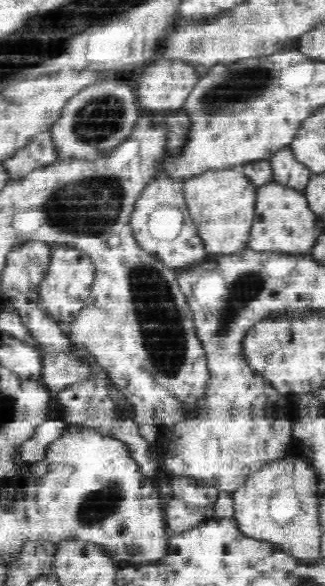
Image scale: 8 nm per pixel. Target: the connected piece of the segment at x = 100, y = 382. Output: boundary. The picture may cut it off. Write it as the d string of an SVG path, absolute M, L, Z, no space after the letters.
M71 343L71 348L67 350L67 354L71 355L75 361L79 361L82 366L90 369L90 378L85 381L69 384L67 388L63 388L57 398L61 406L64 408L63 420L69 424L81 424L89 429L97 429L107 436L113 436L121 441L127 442L133 451L133 457L142 468L145 476L155 476L155 459L151 459L150 450L148 450L147 442L142 438L139 428L139 422L133 417L133 405L126 400L125 404L115 402L111 398L111 386L116 388L117 385L111 379L111 373L103 368L96 360L96 356L87 351L85 347L79 347Z

